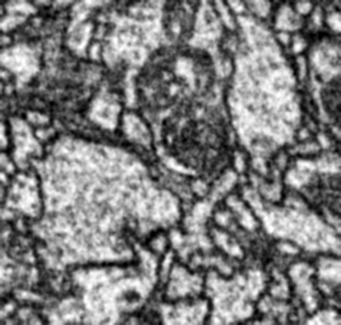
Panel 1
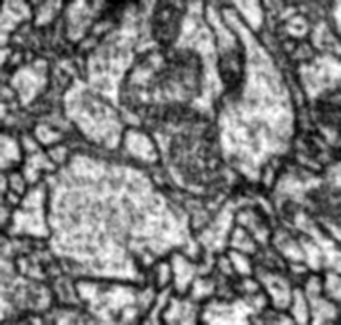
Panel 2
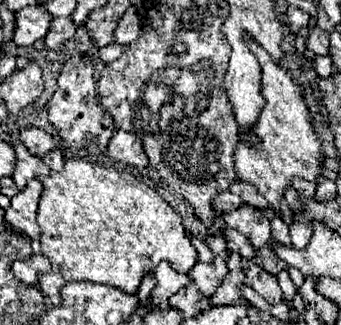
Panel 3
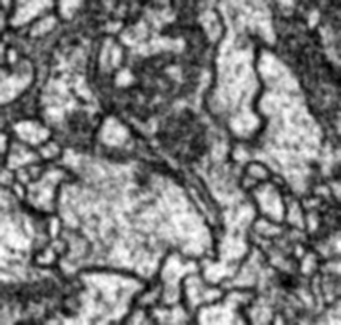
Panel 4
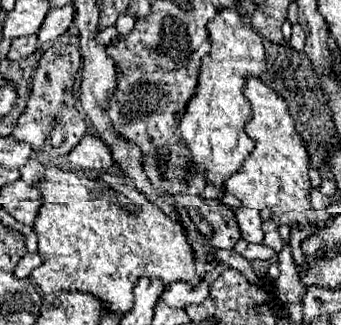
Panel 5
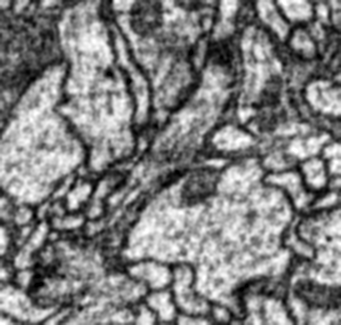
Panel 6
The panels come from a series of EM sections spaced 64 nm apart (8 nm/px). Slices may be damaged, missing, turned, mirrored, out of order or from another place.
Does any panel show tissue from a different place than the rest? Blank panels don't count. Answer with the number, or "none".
none

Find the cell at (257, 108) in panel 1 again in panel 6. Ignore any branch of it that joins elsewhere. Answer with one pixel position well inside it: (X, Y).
(38, 148)

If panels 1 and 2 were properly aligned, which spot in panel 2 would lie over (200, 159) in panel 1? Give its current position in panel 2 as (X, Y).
(207, 175)

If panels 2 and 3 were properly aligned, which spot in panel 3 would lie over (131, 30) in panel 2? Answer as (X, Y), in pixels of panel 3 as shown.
(144, 44)

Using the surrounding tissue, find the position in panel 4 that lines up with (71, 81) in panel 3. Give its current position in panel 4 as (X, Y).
(61, 66)

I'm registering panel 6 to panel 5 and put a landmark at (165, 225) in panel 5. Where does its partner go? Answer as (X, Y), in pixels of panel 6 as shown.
(166, 202)

